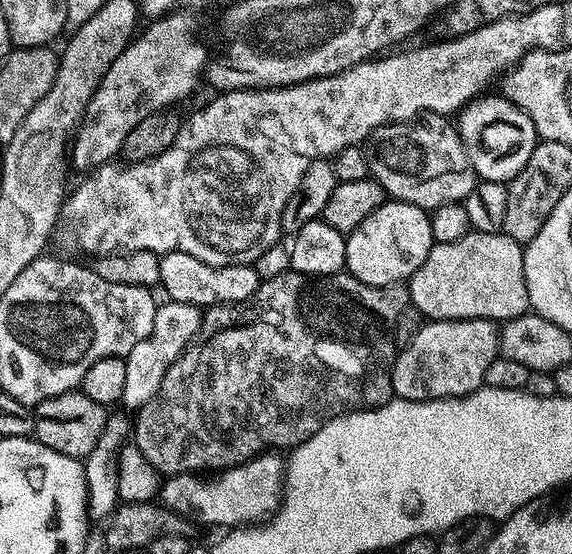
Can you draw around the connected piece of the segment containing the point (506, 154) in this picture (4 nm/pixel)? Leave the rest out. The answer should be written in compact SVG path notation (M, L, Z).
M480 95L468 102L458 113L459 137L465 146L470 171L474 172L480 181L510 182L525 166L525 162L529 162L529 154L533 154L537 143L535 128L529 117L516 104L498 95L487 95Z

